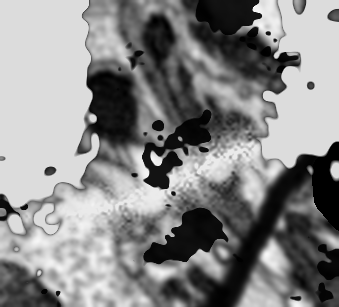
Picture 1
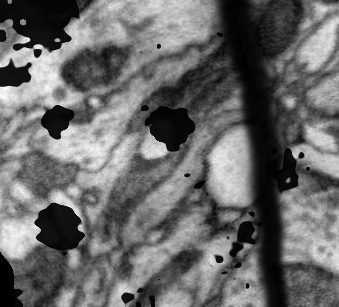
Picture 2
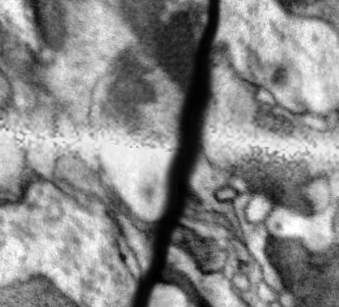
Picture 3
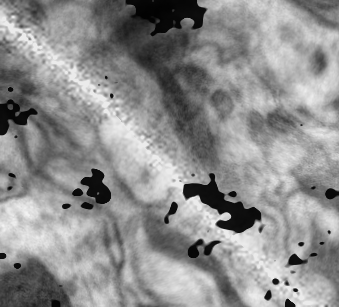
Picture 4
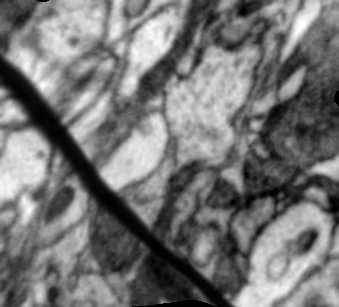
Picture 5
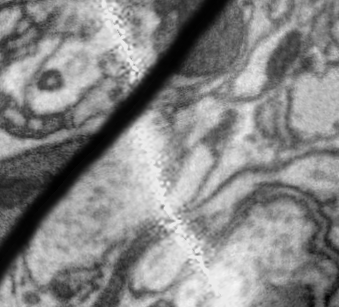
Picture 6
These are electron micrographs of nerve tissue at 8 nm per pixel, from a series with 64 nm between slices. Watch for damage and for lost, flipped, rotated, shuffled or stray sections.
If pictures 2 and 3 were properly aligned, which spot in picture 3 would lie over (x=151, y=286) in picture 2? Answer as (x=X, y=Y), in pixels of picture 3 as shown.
(x=182, y=281)

